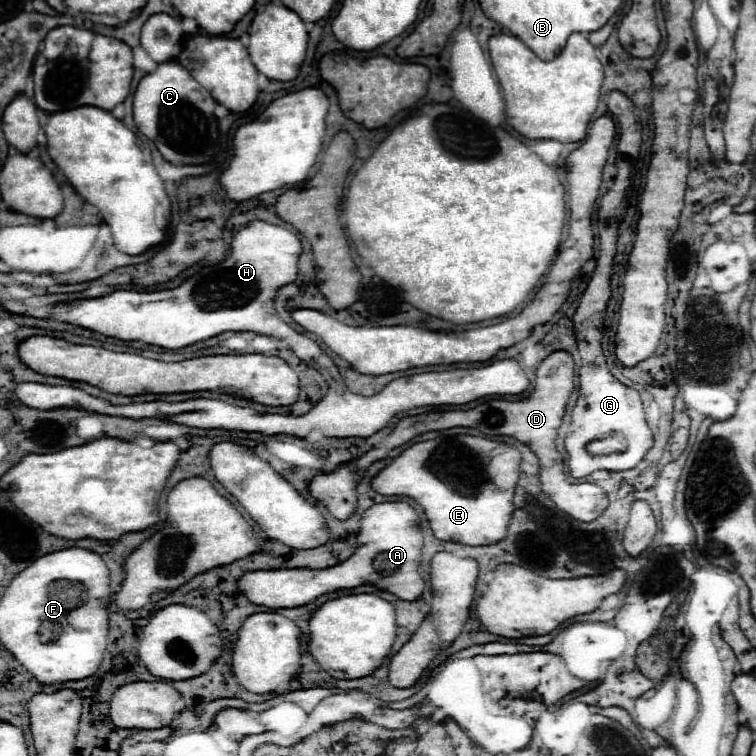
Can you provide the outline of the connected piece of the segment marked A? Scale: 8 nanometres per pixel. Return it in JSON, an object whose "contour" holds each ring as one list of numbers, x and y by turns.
{"contour":[[382,502,370,506,360,520,360,530,356,542,364,542,356,552,330,568,310,570,310,568,278,568,278,570,254,570,246,572,238,580,240,592,258,606,270,610,278,608,296,608,312,602,314,598,342,590,354,588,360,584,372,584,380,590,392,592,400,600,418,600,420,598,420,574,416,572,420,564,422,550,422,532,418,528,418,514,406,502]]}

